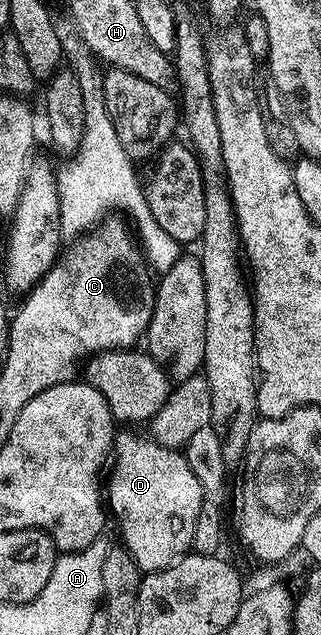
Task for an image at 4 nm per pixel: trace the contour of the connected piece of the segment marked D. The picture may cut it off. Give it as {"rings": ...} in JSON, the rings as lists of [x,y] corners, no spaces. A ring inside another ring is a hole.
{"rings":[[[117,432],[114,438],[114,461],[112,478],[106,481],[106,505],[116,516],[116,525],[120,528],[123,548],[134,559],[141,574],[157,573],[175,565],[181,557],[192,549],[194,526],[198,523],[198,511],[205,496],[202,483],[198,483],[193,462],[179,449],[171,449],[158,443],[151,435],[144,437],[140,433]]]}

